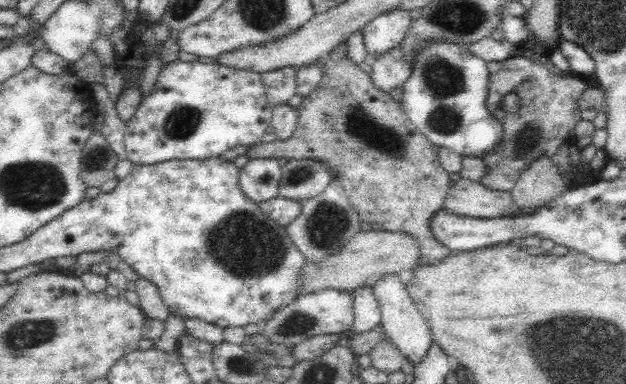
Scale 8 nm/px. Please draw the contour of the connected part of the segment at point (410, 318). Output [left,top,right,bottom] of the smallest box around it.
[373,275,434,367]

